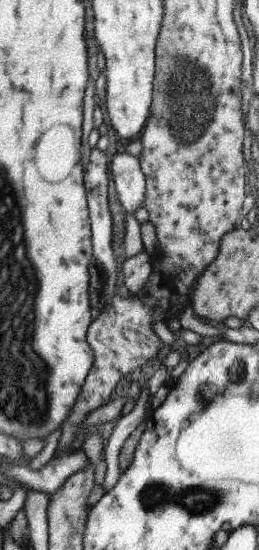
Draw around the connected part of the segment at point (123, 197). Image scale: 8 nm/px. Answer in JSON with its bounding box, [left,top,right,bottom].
[109,150,145,215]

